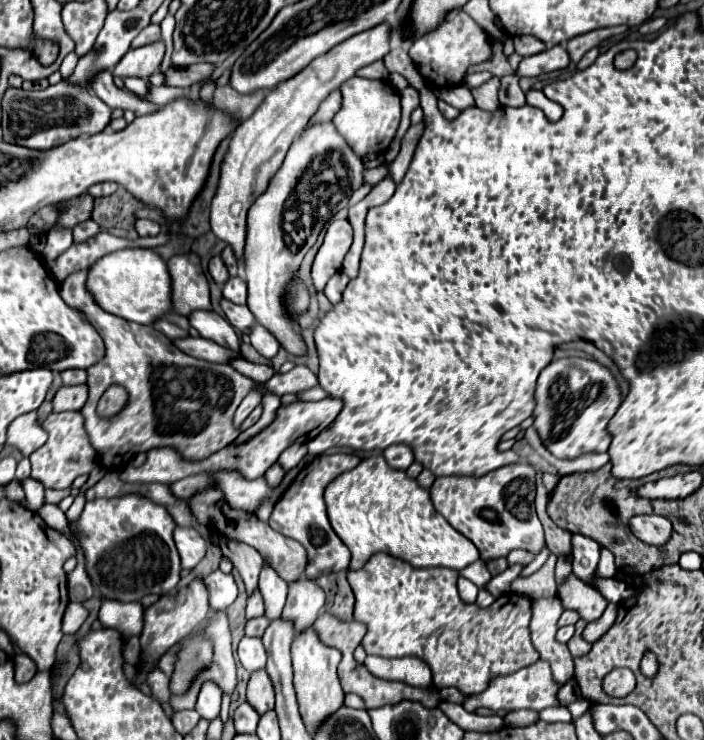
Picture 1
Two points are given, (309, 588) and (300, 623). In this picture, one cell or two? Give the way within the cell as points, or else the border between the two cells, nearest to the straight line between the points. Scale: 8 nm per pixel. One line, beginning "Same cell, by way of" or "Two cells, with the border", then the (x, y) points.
Same cell, by way of (307, 611)

